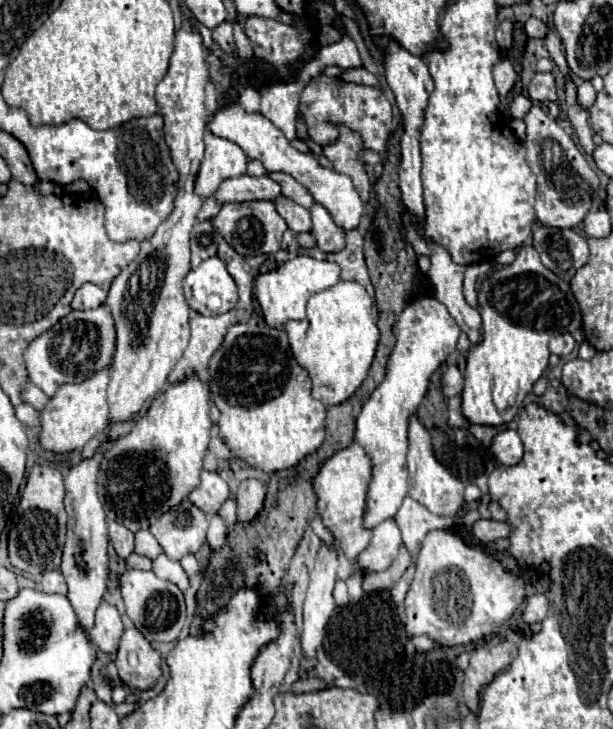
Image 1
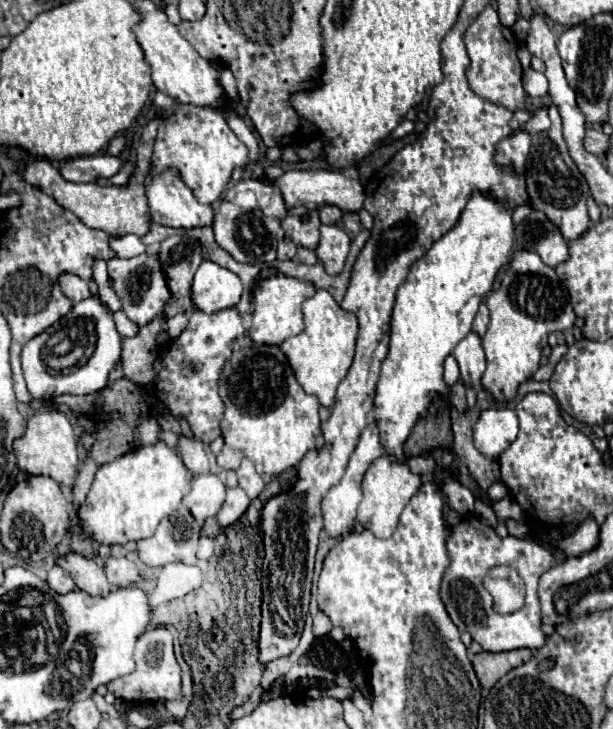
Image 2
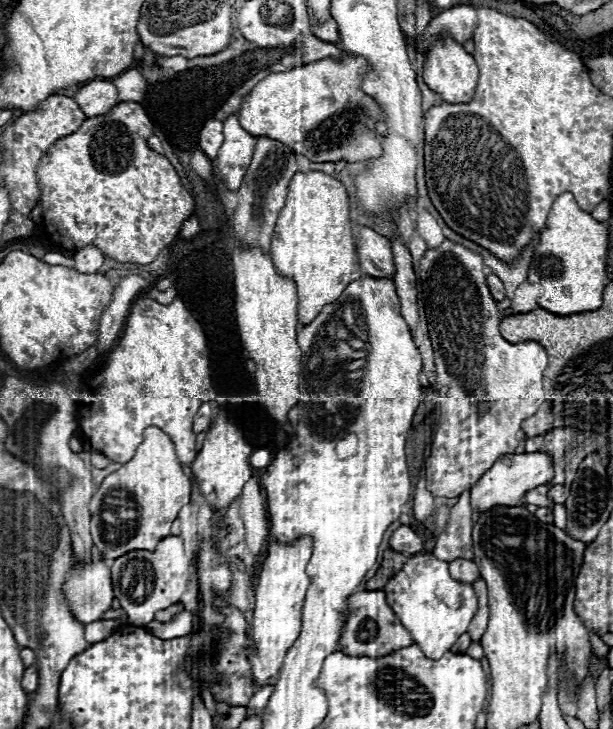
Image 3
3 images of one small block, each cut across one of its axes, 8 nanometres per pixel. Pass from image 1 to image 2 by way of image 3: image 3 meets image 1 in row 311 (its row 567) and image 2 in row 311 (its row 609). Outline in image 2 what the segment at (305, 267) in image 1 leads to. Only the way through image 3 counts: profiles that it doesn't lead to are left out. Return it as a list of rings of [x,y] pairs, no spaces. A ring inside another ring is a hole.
[[[284,274],[260,280],[252,292],[254,314],[252,314],[250,338],[256,344],[282,344],[286,338],[300,334],[304,330],[302,302],[306,298],[310,298],[314,292],[316,292],[316,288],[312,282],[292,278],[292,276],[284,276]]]

